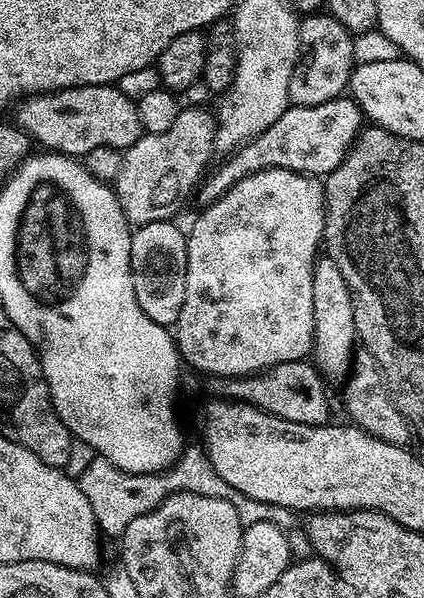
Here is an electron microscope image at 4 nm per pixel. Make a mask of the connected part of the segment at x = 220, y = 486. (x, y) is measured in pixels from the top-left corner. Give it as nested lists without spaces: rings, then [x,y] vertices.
[[[186,445],[176,462],[167,470],[160,470],[158,474],[132,474],[123,472],[111,464],[111,460],[95,457],[91,464],[84,469],[81,478],[81,491],[87,496],[87,504],[91,504],[91,512],[95,512],[98,531],[106,539],[120,539],[121,534],[135,520],[135,516],[143,516],[151,512],[163,500],[179,492],[195,492],[203,496],[215,496],[216,498],[231,499],[233,507],[239,512],[242,523],[251,522],[274,522],[276,526],[288,527],[290,511],[281,506],[273,506],[269,502],[260,502],[254,498],[246,498],[244,494],[235,493],[211,468],[211,460],[207,456],[204,445]]]

